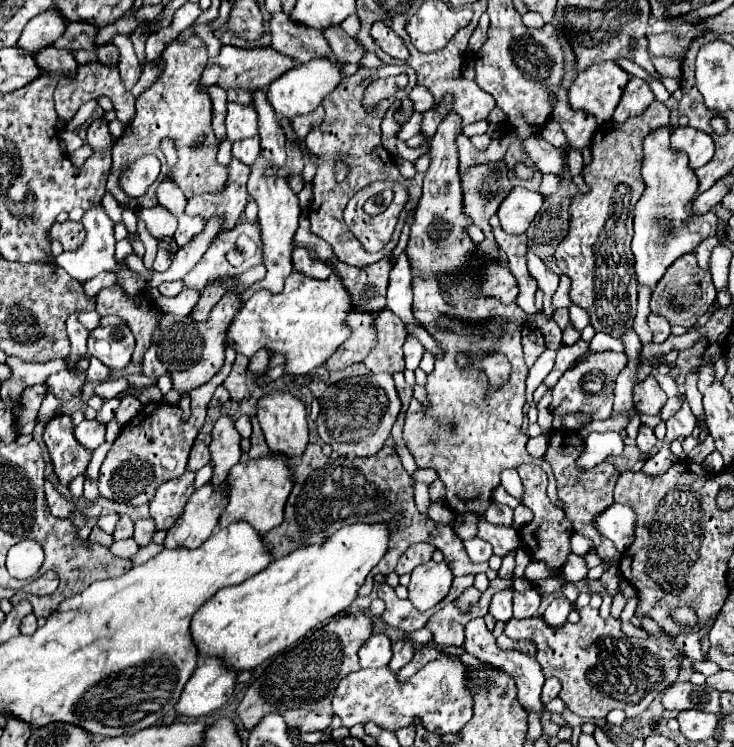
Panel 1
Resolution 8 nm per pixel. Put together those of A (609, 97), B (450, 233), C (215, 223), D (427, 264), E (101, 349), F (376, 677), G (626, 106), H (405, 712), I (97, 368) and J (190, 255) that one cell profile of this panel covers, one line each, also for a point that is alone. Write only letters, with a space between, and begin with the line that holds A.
A
B D
C J
E
F H
G
I

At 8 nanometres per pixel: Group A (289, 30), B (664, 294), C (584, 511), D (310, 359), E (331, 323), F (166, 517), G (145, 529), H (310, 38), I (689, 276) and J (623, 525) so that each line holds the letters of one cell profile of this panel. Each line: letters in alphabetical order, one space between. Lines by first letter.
A H
B I
C
D E
F
G
J

